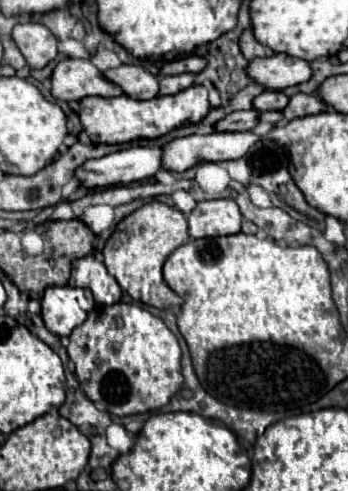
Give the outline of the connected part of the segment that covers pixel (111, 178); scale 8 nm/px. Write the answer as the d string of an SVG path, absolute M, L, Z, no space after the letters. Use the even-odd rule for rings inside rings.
M128 147L84 163L76 171L76 177L90 189L128 185L154 177L160 169L164 169L162 159L162 147Z

